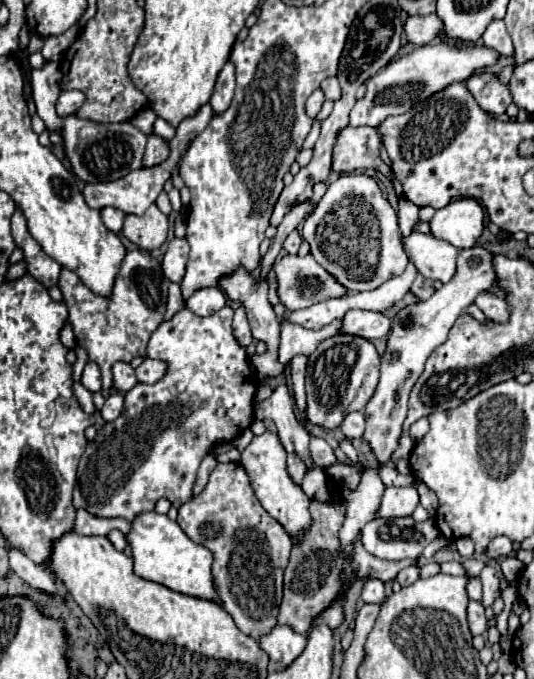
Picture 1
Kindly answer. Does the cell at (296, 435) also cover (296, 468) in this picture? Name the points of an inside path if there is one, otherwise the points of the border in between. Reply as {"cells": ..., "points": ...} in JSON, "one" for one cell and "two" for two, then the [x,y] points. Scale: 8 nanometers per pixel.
{"cells":"two","points":[[287,454],[297,453],[304,460],[304,463],[309,468]]}

